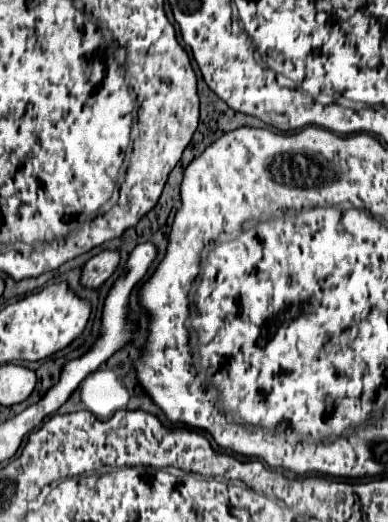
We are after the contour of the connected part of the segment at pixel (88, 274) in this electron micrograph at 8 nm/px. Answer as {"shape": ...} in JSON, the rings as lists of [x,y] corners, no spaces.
{"shape":[[[101,251],[99,255],[95,255],[93,259],[89,259],[83,267],[83,275],[81,275],[81,283],[85,287],[99,287],[103,285],[119,267],[121,261],[121,253],[119,251]]]}

